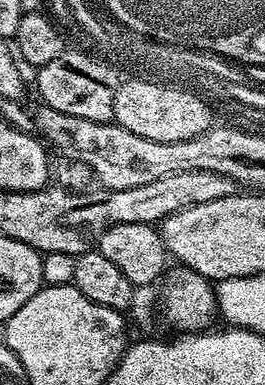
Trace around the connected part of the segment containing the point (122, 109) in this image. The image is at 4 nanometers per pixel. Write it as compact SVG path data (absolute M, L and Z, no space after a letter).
M122 80L117 89L113 112L116 124L122 125L127 131L143 135L143 139L155 139L159 143L179 143L203 135L214 124L214 114L206 113L194 96L157 89L155 81L129 80L133 81Z

